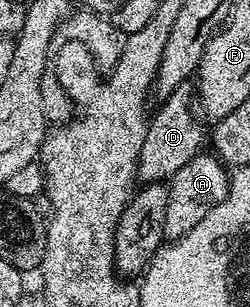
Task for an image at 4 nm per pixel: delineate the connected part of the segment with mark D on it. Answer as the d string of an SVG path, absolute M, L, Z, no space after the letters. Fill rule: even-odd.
M185 81L171 95L158 103L159 111L150 115L145 132L145 144L141 144L139 163L135 169L135 177L140 183L166 183L195 154L200 153L202 142L205 142L204 123L193 105L193 86ZM192 106L192 107L191 107ZM196 114L196 115L195 115ZM200 122L200 123L199 123Z

